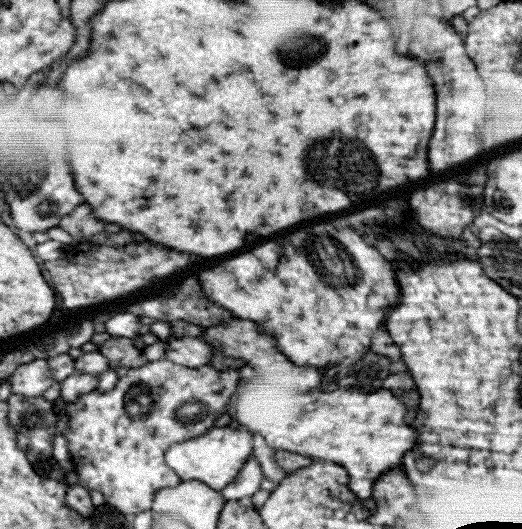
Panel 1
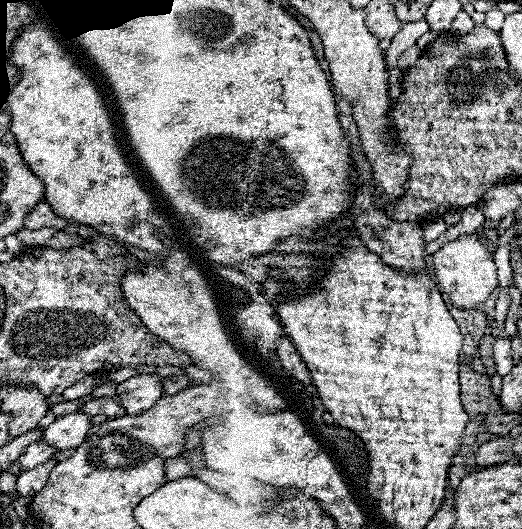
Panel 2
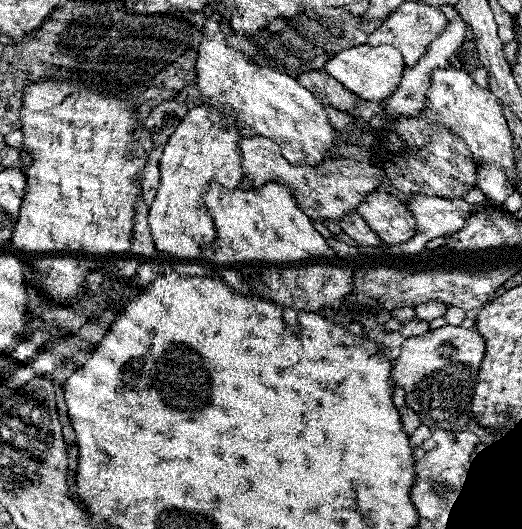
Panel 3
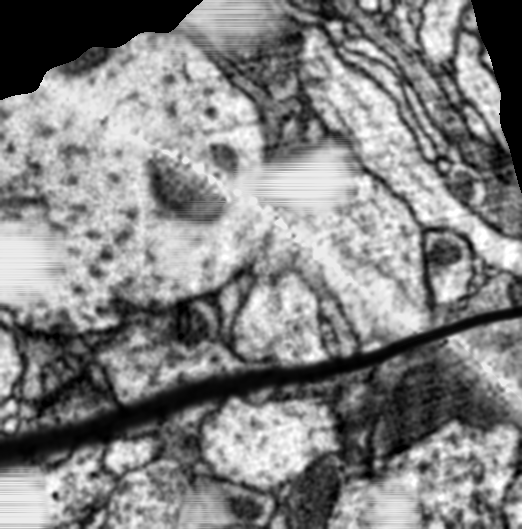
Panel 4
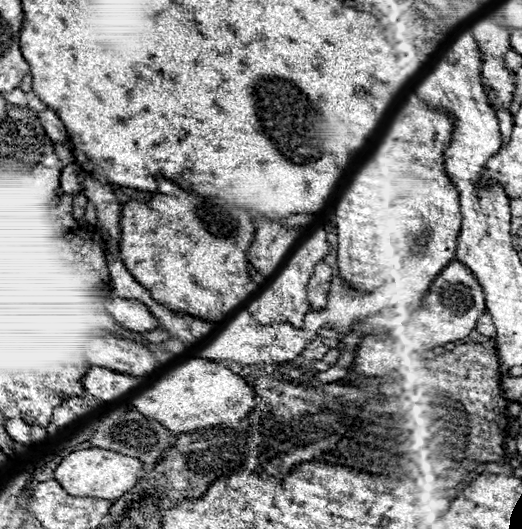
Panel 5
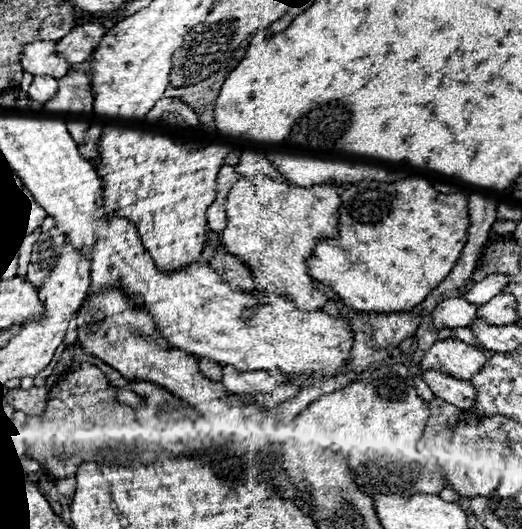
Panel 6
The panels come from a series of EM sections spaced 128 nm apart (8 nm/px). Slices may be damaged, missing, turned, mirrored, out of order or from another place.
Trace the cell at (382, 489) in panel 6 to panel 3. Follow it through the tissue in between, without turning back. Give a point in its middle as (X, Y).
(326, 89)

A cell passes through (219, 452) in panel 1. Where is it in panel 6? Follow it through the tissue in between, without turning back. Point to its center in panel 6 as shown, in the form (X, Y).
(421, 520)

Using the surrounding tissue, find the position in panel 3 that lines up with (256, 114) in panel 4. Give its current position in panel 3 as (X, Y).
(77, 392)

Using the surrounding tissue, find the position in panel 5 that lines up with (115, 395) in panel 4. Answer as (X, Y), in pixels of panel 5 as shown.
(128, 252)

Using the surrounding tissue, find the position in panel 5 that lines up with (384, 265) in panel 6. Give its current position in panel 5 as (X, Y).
(199, 268)

